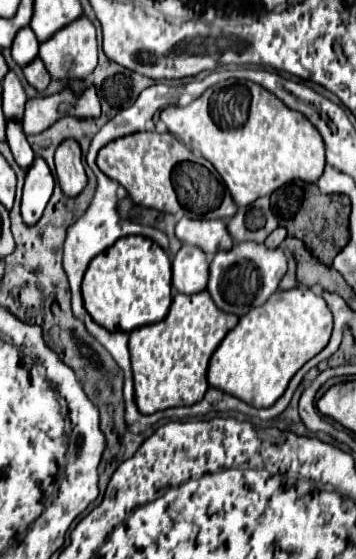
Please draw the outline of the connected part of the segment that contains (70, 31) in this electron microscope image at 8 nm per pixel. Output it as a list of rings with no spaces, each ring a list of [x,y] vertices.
[[[80,16],[74,22],[70,22],[68,26],[60,28],[60,32],[56,32],[54,36],[50,36],[46,42],[40,44],[40,58],[46,66],[46,70],[50,72],[52,78],[60,78],[60,80],[74,80],[74,78],[84,78],[88,76],[96,64],[98,64],[98,54],[96,54],[96,28],[94,24],[88,20],[88,16]]]

